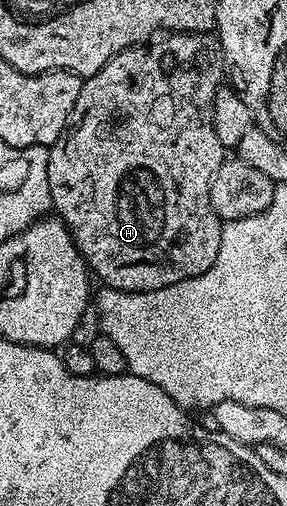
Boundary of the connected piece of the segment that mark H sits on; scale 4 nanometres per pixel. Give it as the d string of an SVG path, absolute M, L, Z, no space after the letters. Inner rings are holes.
M168 32L155 40L121 50L116 57L109 59L109 63L105 63L105 67L101 67L101 71L97 71L92 77L84 80L81 95L77 95L77 103L73 107L67 128L64 129L62 137L58 137L49 149L47 170L54 212L58 220L67 226L67 230L75 241L75 246L87 261L88 270L98 280L100 277L107 284L104 286L108 290L121 293L157 291L161 287L181 283L185 279L193 279L209 271L209 267L213 267L213 259L217 259L217 251L221 247L221 231L224 226L224 222L220 221L219 216L213 211L209 199L211 180L213 175L217 175L217 167L221 167L225 159L221 139L217 139L217 131L213 131L213 99L217 95L219 86L225 81L225 66L219 42L211 33Z

